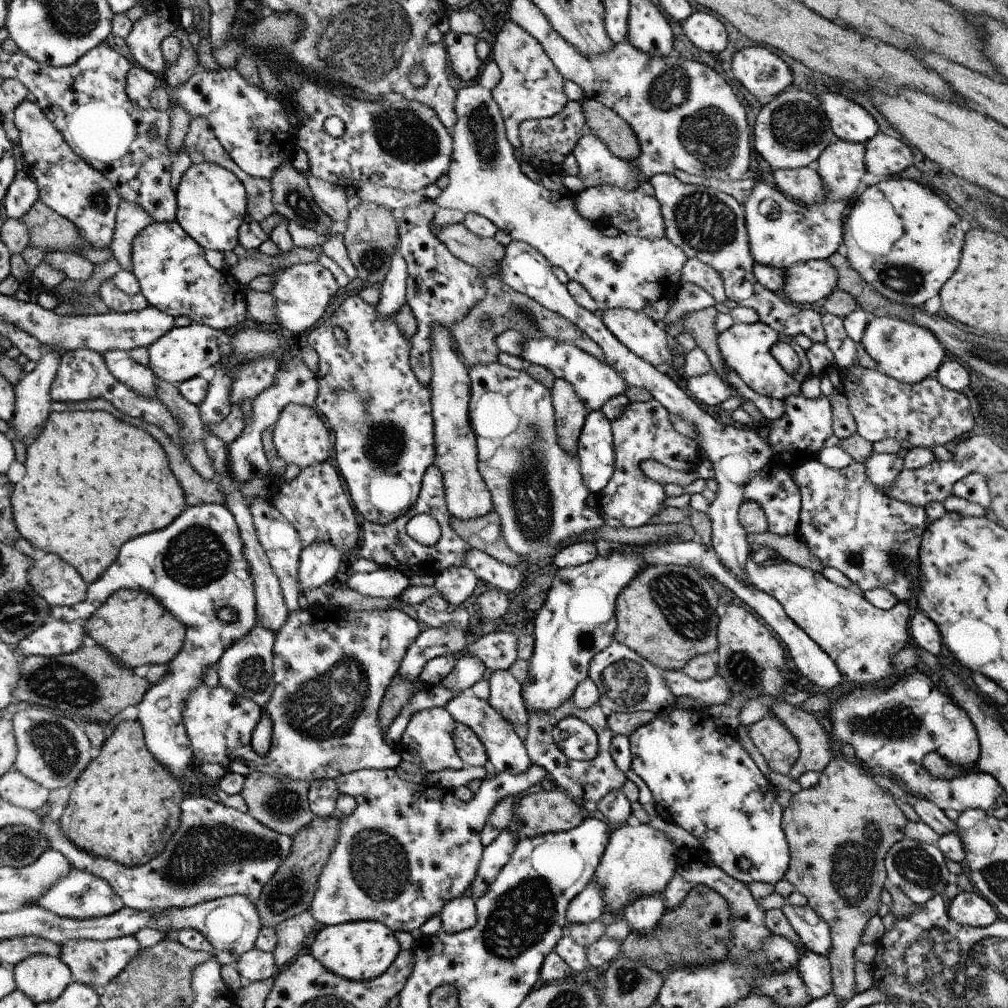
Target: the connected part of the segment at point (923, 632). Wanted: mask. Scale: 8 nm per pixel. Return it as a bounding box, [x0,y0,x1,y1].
[909,610,943,657]

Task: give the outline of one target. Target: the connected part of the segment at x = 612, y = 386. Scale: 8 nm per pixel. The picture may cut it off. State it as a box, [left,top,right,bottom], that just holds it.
[522,336,629,413]

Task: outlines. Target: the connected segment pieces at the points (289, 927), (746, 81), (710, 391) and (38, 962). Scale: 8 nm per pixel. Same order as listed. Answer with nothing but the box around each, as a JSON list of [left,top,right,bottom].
[[272,911,317,968],[732,46,790,103],[688,370,735,406],[12,954,72,1005]]

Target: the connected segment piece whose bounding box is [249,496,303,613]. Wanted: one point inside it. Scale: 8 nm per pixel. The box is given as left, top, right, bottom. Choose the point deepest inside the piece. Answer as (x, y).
(276, 535)

